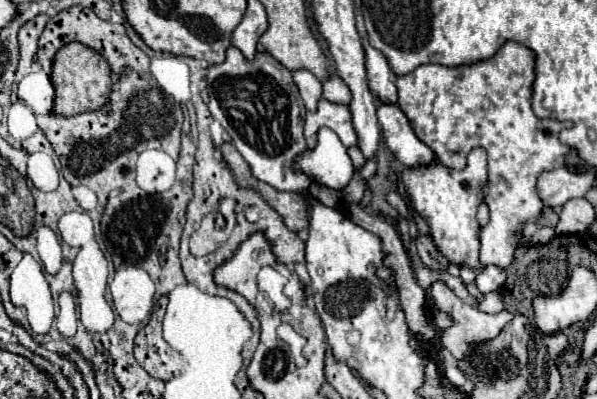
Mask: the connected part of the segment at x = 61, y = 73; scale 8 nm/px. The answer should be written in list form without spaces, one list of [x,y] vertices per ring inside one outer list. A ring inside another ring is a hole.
[[[68,43],[54,55],[50,81],[54,85],[54,109],[52,109],[52,113],[62,115],[62,117],[102,109],[108,101],[110,85],[112,85],[108,63],[102,59],[102,55],[98,55],[96,51],[90,51],[82,43]]]

